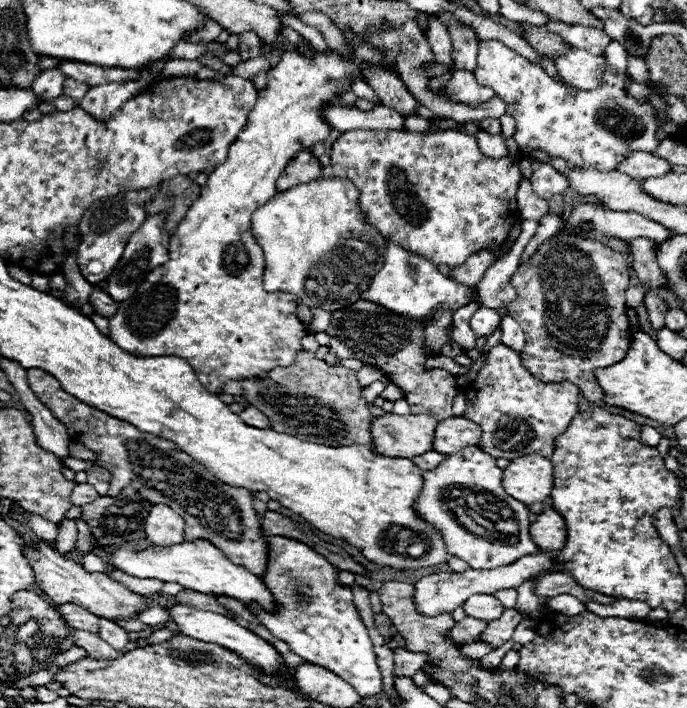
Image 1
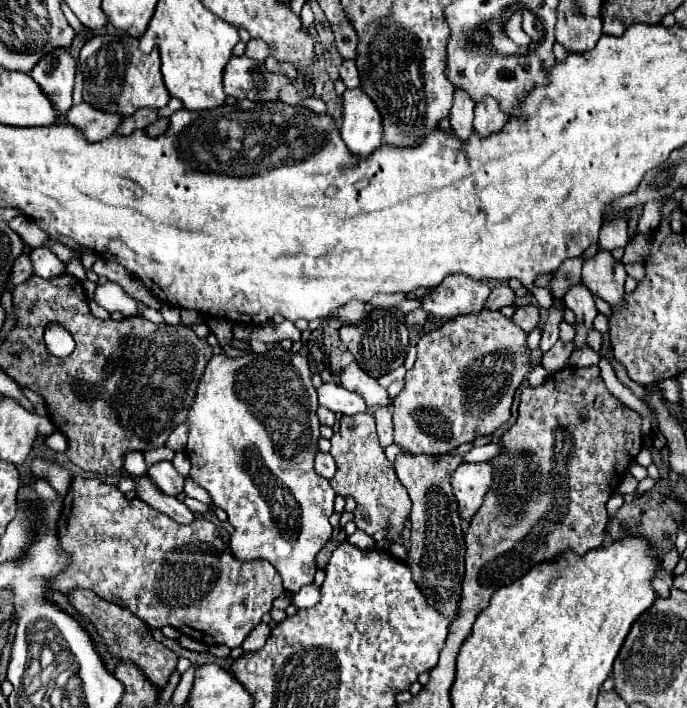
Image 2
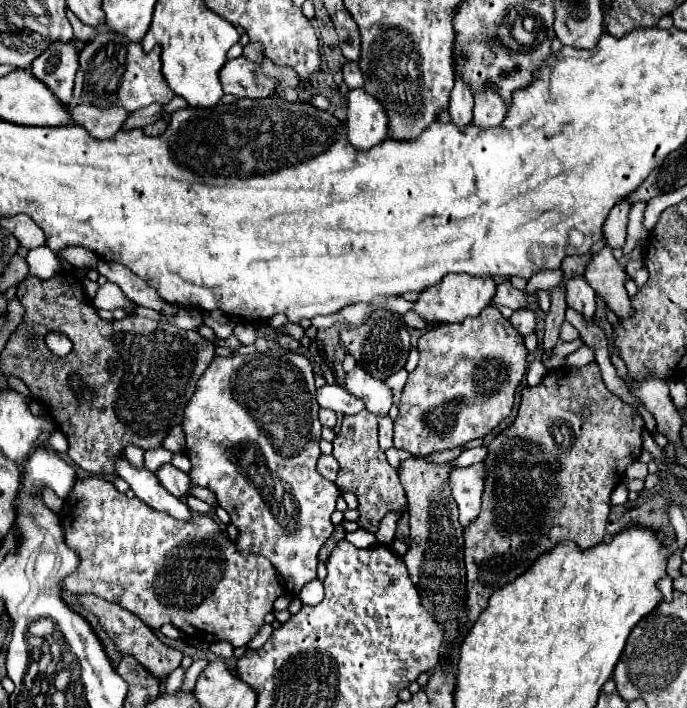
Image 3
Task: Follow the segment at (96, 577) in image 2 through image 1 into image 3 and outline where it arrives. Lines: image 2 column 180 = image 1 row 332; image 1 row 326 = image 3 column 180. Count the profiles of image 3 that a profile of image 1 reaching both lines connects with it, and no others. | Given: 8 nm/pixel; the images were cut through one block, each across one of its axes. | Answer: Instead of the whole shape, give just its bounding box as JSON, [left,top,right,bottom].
[60,478,284,648]

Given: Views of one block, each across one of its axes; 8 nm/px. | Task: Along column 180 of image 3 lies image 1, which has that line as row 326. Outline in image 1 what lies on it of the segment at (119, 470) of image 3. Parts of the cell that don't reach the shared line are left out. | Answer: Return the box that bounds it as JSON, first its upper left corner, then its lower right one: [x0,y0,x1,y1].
[500,316,526,354]

